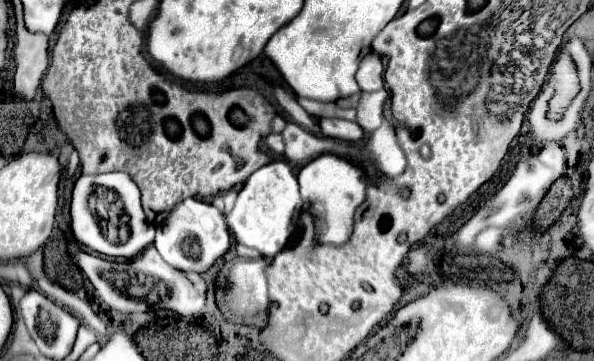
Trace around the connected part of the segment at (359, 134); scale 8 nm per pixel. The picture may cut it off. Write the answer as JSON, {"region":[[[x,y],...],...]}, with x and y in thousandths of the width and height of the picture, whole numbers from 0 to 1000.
{"region":[[[540,330],[537,352],[544,363],[547,380],[561,380],[571,391],[588,391],[588,396],[604,396],[614,385],[614,363],[594,341],[594,335],[581,335],[581,330]]]}

